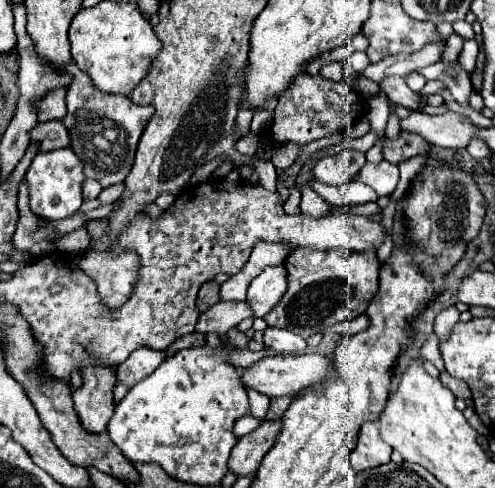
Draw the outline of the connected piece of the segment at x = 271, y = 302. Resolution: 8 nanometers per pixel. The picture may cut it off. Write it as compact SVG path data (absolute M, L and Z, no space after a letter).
M284 265L266 267L256 279L252 279L246 303L254 311L254 317L264 317L278 305L278 301L286 293L286 283L288 275Z

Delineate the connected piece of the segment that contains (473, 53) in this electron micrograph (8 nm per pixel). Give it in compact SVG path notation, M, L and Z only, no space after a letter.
M470 39L470 41L464 43L464 49L460 53L458 63L462 65L462 69L466 69L468 73L472 73L474 65L476 65L476 57L478 57L478 43L476 43L476 39Z

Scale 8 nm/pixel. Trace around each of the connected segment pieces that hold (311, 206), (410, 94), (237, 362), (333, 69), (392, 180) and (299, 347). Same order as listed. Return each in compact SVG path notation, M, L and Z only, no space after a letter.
M310 179L300 185L300 193L302 193L300 209L306 211L310 217L324 217L330 211L330 205L312 189L312 181Z
M386 77L380 81L380 87L386 91L386 95L392 103L404 105L410 111L420 111L424 107L422 97L418 93L414 93L402 77Z
M232 347L232 349L230 349L230 363L232 363L234 367L242 367L242 369L246 369L246 367L254 365L256 361L260 361L262 357L266 357L266 355L268 355L266 349L262 349L262 351L258 351L258 353L252 353L250 349L246 349L246 351L238 351L236 347Z
M332 62L324 65L320 70L320 75L326 79L330 79L336 82L343 80L343 69L341 62Z
M390 161L366 163L356 175L356 179L370 185L378 195L390 195L398 185L398 165Z
M270 326L263 331L263 343L276 353L302 353L306 349L306 341L300 335Z

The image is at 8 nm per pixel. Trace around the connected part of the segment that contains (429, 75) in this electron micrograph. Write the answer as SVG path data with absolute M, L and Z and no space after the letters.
M434 63L434 65L428 65L428 67L422 67L422 71L418 71L422 77L426 77L428 81L430 79L440 79L448 85L448 91L452 93L452 97L468 107L468 99L472 95L472 83L470 83L470 75L466 71L460 69L458 63Z

